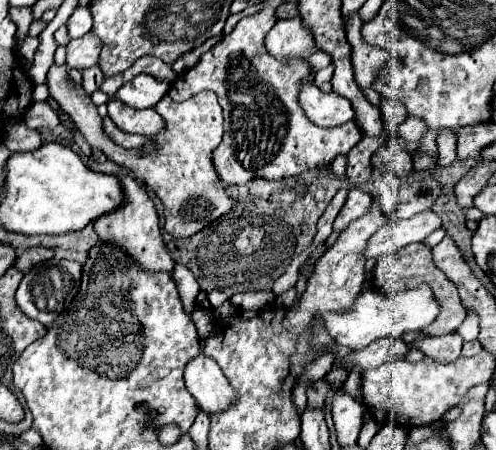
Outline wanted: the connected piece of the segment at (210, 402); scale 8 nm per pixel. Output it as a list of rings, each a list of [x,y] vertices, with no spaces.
[[[199,355],[191,363],[187,363],[185,385],[187,391],[195,397],[201,411],[205,411],[207,415],[227,411],[237,399],[235,387],[221,373],[219,365],[205,355]]]

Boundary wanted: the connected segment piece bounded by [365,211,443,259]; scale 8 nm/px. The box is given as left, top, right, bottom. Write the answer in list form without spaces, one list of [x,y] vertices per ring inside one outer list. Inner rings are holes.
[[[421,211],[411,219],[391,219],[377,233],[371,235],[365,255],[377,259],[379,255],[399,251],[409,243],[423,241],[441,225],[441,217],[435,211]]]

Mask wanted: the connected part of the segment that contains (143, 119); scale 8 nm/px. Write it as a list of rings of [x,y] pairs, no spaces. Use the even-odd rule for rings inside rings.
[[[111,99],[107,107],[109,107],[109,117],[113,119],[113,123],[125,133],[155,137],[165,127],[163,117],[155,109],[135,109],[121,103],[119,99]]]

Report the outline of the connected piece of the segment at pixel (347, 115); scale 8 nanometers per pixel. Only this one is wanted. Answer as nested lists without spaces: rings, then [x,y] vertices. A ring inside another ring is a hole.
[[[309,83],[299,93],[299,103],[307,117],[315,121],[319,127],[335,127],[351,121],[355,117],[353,105],[343,95],[335,91],[323,93],[317,85]]]

